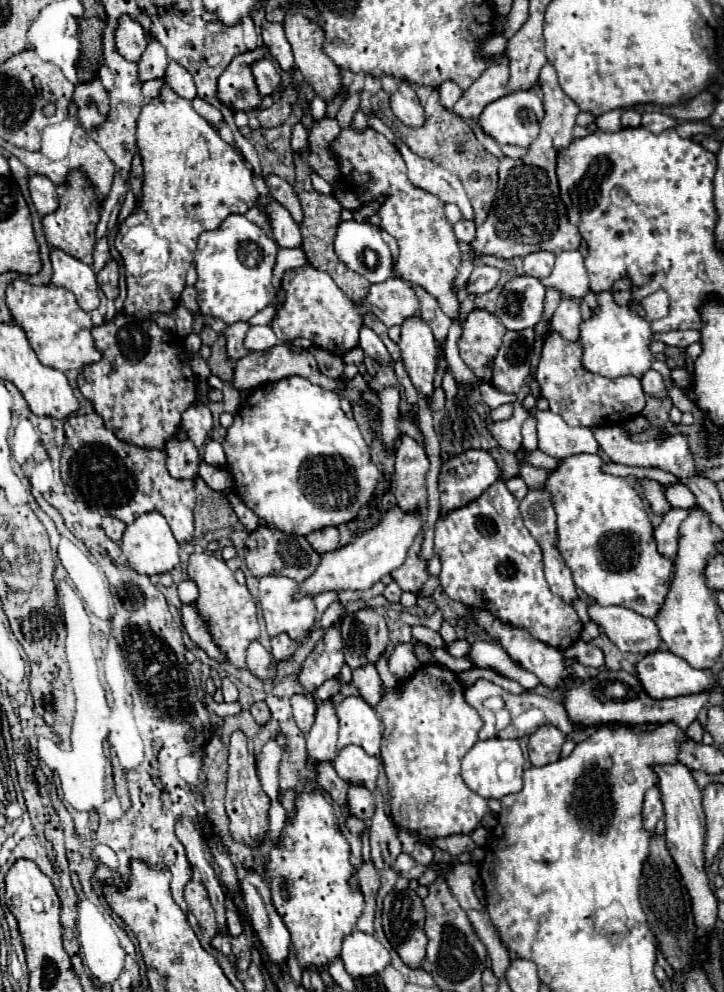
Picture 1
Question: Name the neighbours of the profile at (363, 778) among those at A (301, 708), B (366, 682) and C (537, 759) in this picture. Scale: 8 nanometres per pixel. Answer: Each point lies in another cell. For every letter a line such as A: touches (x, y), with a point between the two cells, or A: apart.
A: apart
B: apart
C: apart

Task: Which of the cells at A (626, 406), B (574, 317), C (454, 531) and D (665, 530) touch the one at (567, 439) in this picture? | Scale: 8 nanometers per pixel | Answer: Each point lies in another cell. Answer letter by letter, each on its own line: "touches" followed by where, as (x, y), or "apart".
A: touches (567, 423)
B: apart
C: apart
D: apart

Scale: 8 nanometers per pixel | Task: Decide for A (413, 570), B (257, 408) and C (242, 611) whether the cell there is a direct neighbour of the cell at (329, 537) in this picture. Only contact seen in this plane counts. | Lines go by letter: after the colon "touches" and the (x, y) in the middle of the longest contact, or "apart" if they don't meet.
A: apart
B: touches (321, 529)
C: apart

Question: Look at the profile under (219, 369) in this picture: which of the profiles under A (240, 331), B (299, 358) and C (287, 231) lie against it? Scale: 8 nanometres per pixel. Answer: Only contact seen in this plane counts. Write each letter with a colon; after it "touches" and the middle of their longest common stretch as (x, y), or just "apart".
A: touches (226, 348)
B: touches (233, 370)
C: apart

